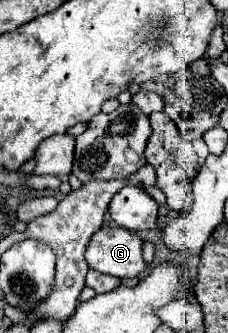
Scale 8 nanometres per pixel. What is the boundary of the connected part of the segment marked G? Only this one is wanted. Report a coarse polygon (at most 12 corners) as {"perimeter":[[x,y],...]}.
{"perimeter":[[102,227],[86,249],[88,267],[138,277],[142,239]]}

